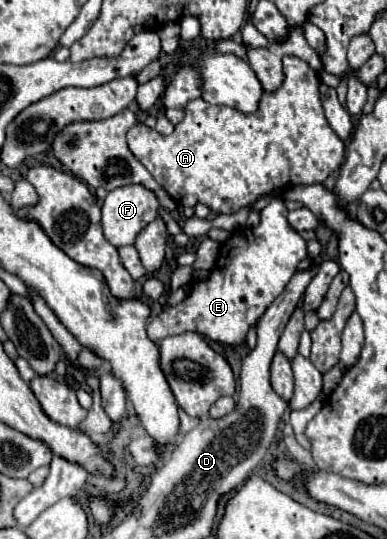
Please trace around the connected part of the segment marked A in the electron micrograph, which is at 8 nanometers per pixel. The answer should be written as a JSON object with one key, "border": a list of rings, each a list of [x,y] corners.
{"border":[[[283,57],[283,73],[285,73],[283,85],[281,85],[279,91],[275,91],[275,93],[263,93],[263,103],[259,105],[259,111],[257,111],[255,115],[243,115],[243,113],[239,113],[239,111],[233,111],[231,107],[211,105],[211,103],[207,103],[207,101],[203,101],[203,99],[193,99],[191,103],[187,103],[187,107],[184,109],[185,119],[183,119],[179,125],[175,125],[175,131],[173,131],[173,135],[169,135],[169,137],[157,133],[155,129],[147,127],[145,123],[137,123],[135,127],[131,127],[129,133],[127,133],[127,143],[129,143],[131,153],[145,165],[145,169],[147,169],[147,171],[153,175],[153,179],[173,197],[173,201],[177,201],[177,203],[183,205],[183,207],[197,205],[197,203],[205,203],[205,205],[209,205],[215,213],[233,213],[233,211],[237,211],[239,207],[251,205],[259,195],[263,195],[263,193],[267,193],[267,191],[271,191],[271,189],[275,189],[275,187],[283,187],[283,191],[285,191],[285,189],[289,189],[289,187],[293,187],[293,185],[299,185],[299,183],[323,183],[323,181],[329,177],[329,173],[333,173],[335,169],[341,167],[341,163],[343,163],[343,159],[345,159],[345,143],[339,139],[339,135],[335,135],[335,131],[331,129],[331,125],[329,125],[327,119],[325,119],[325,113],[323,113],[323,107],[321,107],[321,99],[319,99],[319,77],[317,77],[317,73],[315,73],[305,61],[301,61],[299,57]]]}

